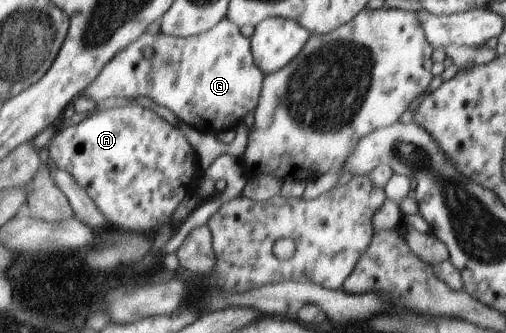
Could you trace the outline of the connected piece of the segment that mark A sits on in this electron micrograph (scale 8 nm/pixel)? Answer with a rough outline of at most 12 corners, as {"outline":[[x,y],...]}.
{"outline":[[132,104],[50,159],[115,229],[150,233],[203,177],[180,127]]}

